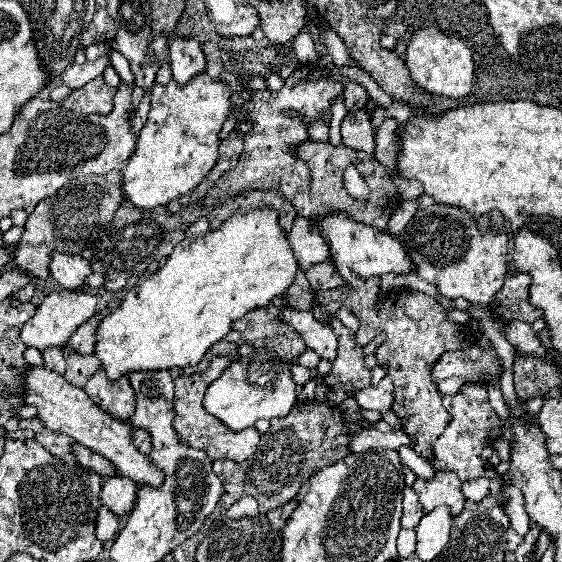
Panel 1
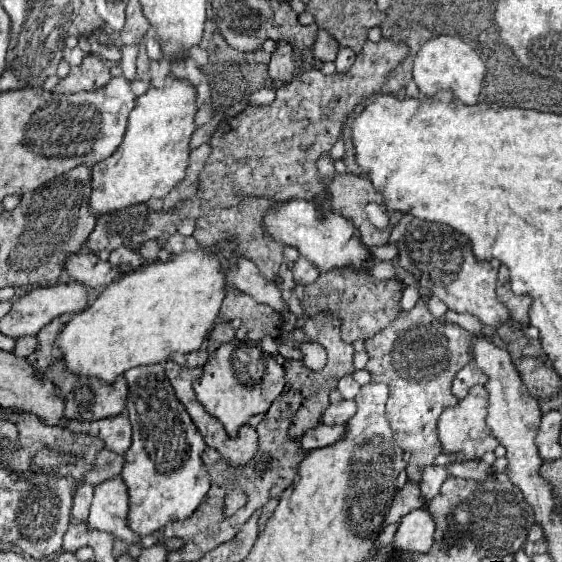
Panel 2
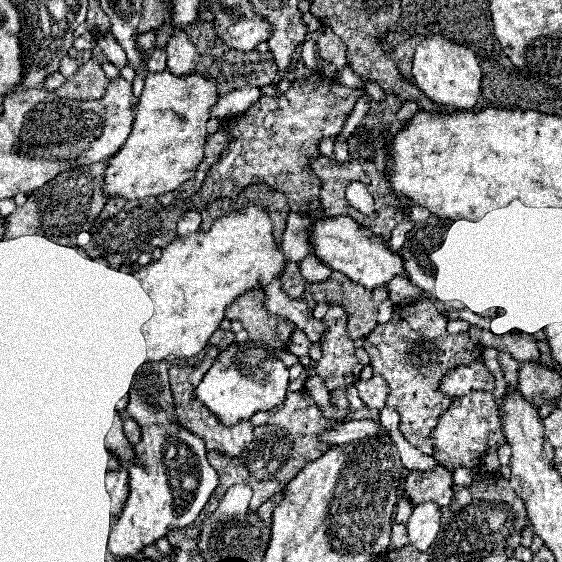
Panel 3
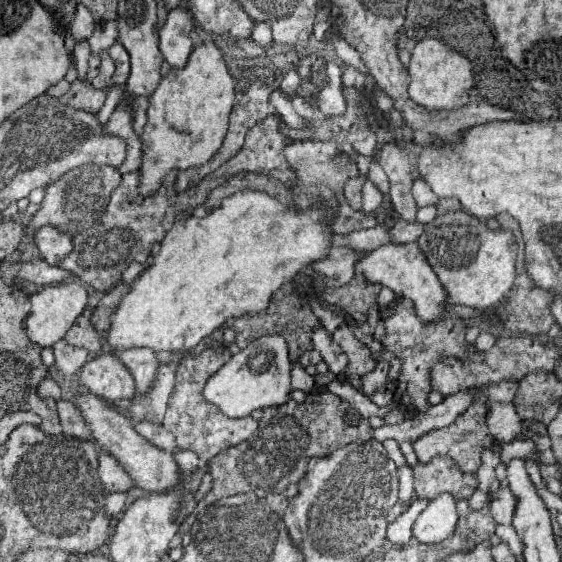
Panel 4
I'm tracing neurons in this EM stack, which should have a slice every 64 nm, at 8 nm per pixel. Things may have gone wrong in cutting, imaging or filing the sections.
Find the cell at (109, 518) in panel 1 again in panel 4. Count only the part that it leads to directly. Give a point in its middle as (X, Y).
(114, 503)

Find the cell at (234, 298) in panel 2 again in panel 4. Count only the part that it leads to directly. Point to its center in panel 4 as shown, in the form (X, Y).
(289, 315)

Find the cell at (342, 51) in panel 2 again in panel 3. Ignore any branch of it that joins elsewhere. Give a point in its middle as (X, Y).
(347, 77)

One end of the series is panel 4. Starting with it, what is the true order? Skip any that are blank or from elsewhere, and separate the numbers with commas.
4, 1, 3, 2

